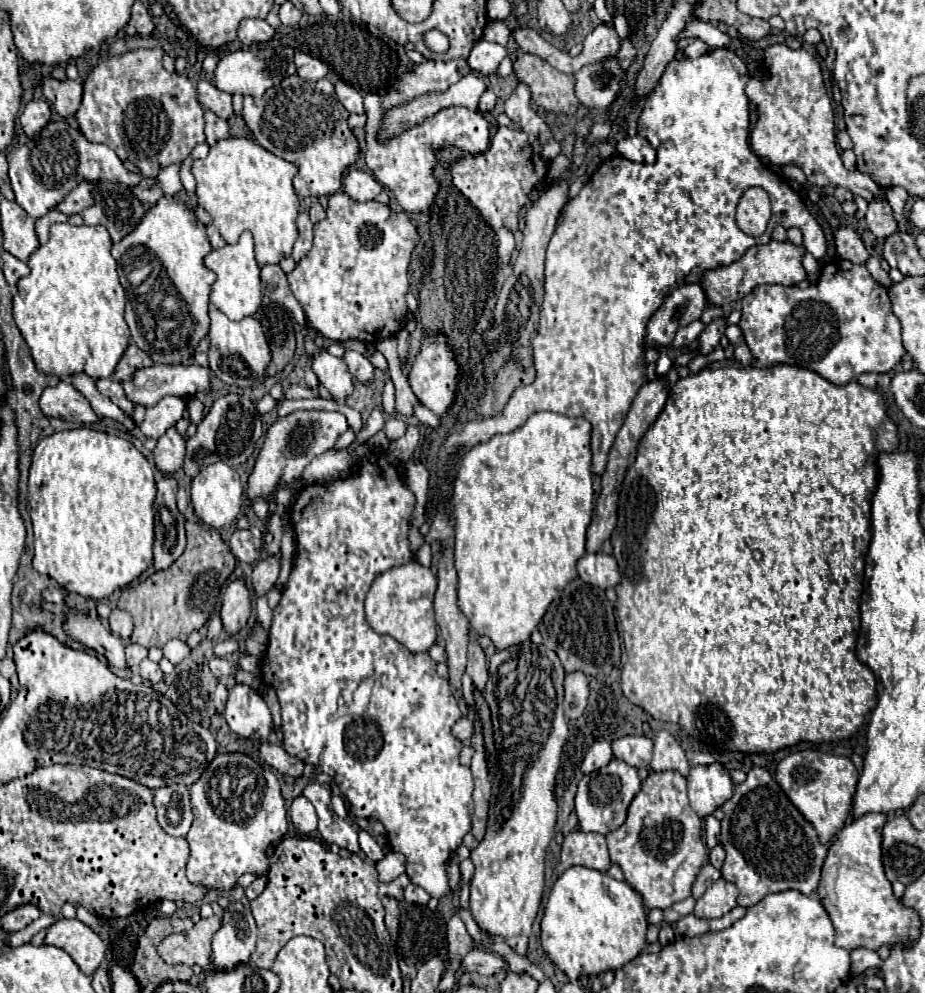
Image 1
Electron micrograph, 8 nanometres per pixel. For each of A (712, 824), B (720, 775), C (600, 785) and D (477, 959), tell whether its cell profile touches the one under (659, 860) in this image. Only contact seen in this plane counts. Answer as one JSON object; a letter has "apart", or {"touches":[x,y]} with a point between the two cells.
{"A":{"touches":[706,844]},"B":{"touches":[689,802]},"C":{"touches":[627,810]},"D":"apart"}

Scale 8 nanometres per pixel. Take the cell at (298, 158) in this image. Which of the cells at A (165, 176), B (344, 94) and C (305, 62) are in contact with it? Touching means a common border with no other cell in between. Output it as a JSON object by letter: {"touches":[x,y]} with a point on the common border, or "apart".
{"A":"apart","B":{"touches":[339,100]},"C":{"touches":[309,80]}}

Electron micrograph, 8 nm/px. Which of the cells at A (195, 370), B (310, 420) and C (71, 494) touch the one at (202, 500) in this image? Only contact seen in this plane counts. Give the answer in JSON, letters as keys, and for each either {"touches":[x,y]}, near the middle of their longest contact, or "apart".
{"A":"apart","B":{"touches":[244,490]},"C":"apart"}

